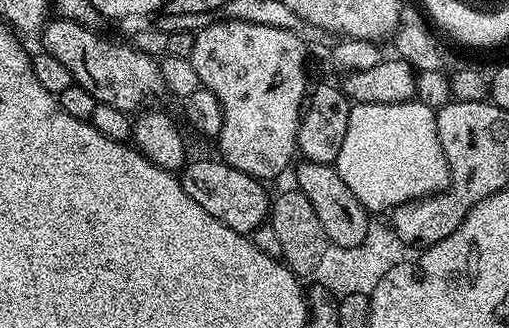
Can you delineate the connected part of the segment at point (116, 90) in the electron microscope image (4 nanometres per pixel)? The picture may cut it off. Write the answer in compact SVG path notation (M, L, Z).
M54 17L40 32L40 47L41 50L52 53L56 61L61 61L68 73L72 73L75 84L88 89L97 103L134 113L145 108L149 99L163 94L162 68L155 56L138 50L129 42L126 44L118 39L105 39L98 33L93 27L86 27L71 19Z

